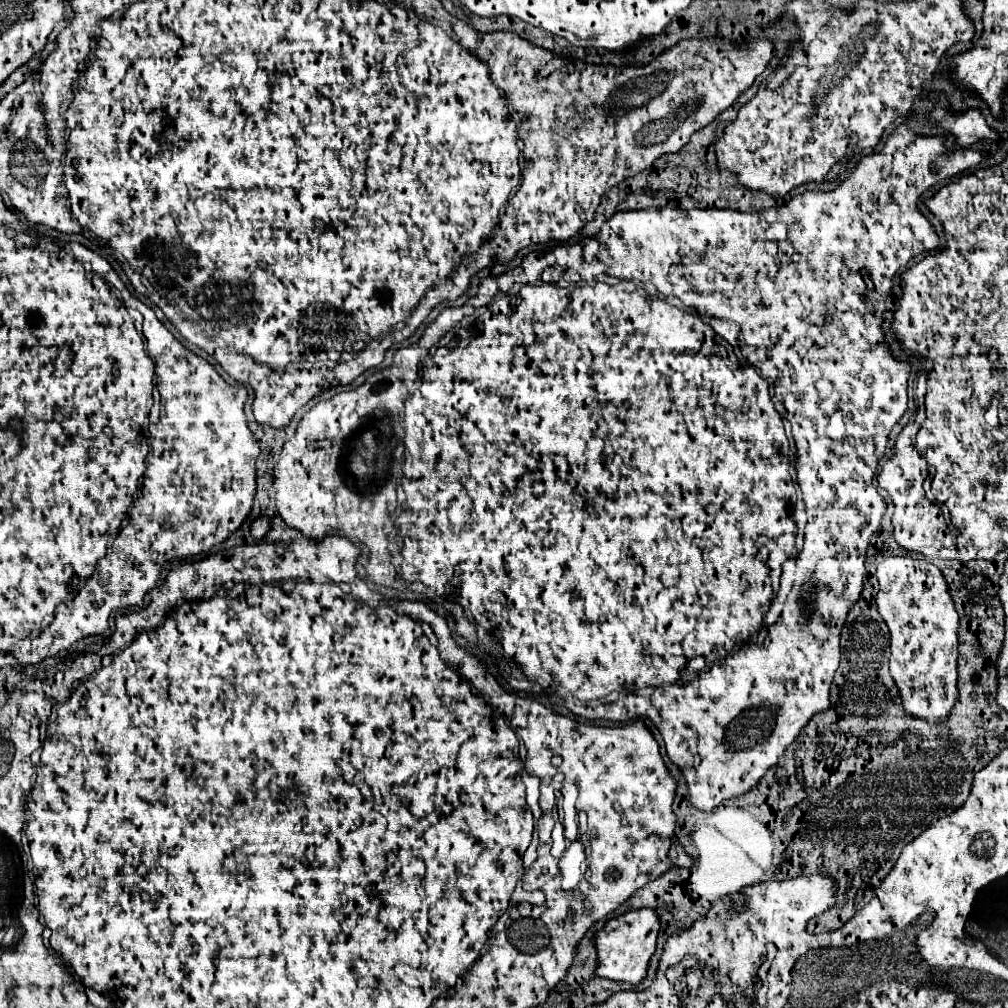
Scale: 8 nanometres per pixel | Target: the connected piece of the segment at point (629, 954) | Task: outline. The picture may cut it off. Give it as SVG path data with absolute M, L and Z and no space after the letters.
M641 908L627 912L607 924L607 932L601 930L595 938L597 946L597 970L595 974L601 978L609 978L615 982L625 982L625 984L639 984L647 976L647 966L649 960L657 948L657 936L661 930L659 914L653 908Z

